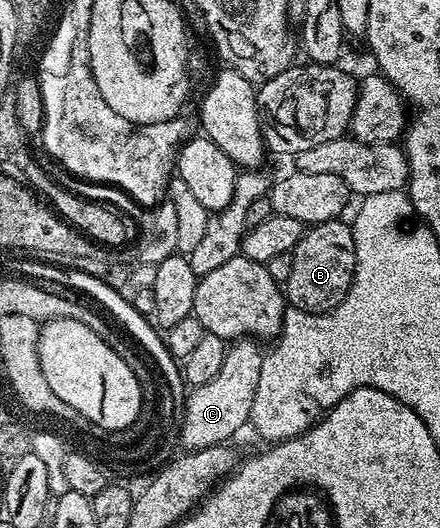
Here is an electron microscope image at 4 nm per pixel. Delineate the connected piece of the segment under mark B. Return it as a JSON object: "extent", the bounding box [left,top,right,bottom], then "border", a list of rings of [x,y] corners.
{"extent":[284,219,356,312],"border":[[[345,219],[329,220],[307,227],[300,242],[294,247],[292,270],[284,283],[284,295],[289,307],[305,312],[331,312],[354,285],[356,270],[356,242],[354,229]]]}

